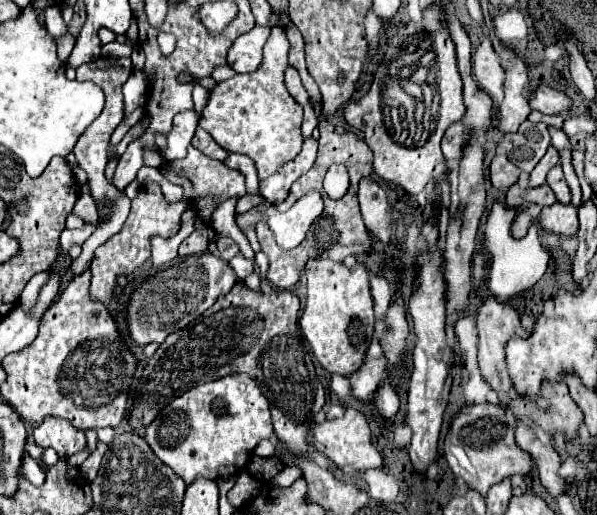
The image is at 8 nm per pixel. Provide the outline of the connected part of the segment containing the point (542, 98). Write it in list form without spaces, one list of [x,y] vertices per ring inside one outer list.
[[[539,86],[531,98],[531,108],[539,110],[543,114],[565,114],[569,116],[573,108],[573,100],[555,88],[549,86]]]

